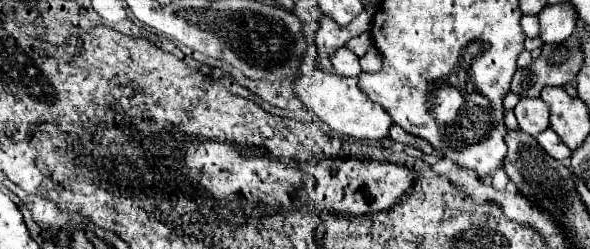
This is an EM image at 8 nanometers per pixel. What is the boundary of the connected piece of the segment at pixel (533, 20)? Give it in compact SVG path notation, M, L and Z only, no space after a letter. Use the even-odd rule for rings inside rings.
M522 16L522 30L528 38L536 38L540 28L538 28L538 16Z

